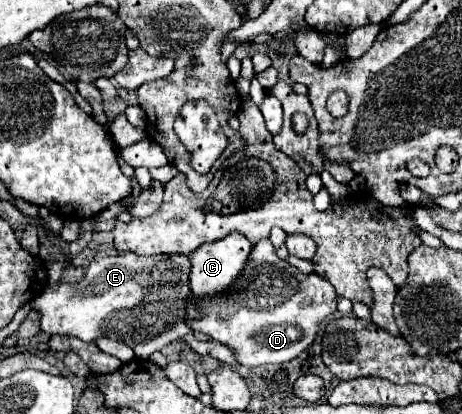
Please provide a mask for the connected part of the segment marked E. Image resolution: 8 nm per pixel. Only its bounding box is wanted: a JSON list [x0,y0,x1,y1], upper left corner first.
[32,251,190,359]

